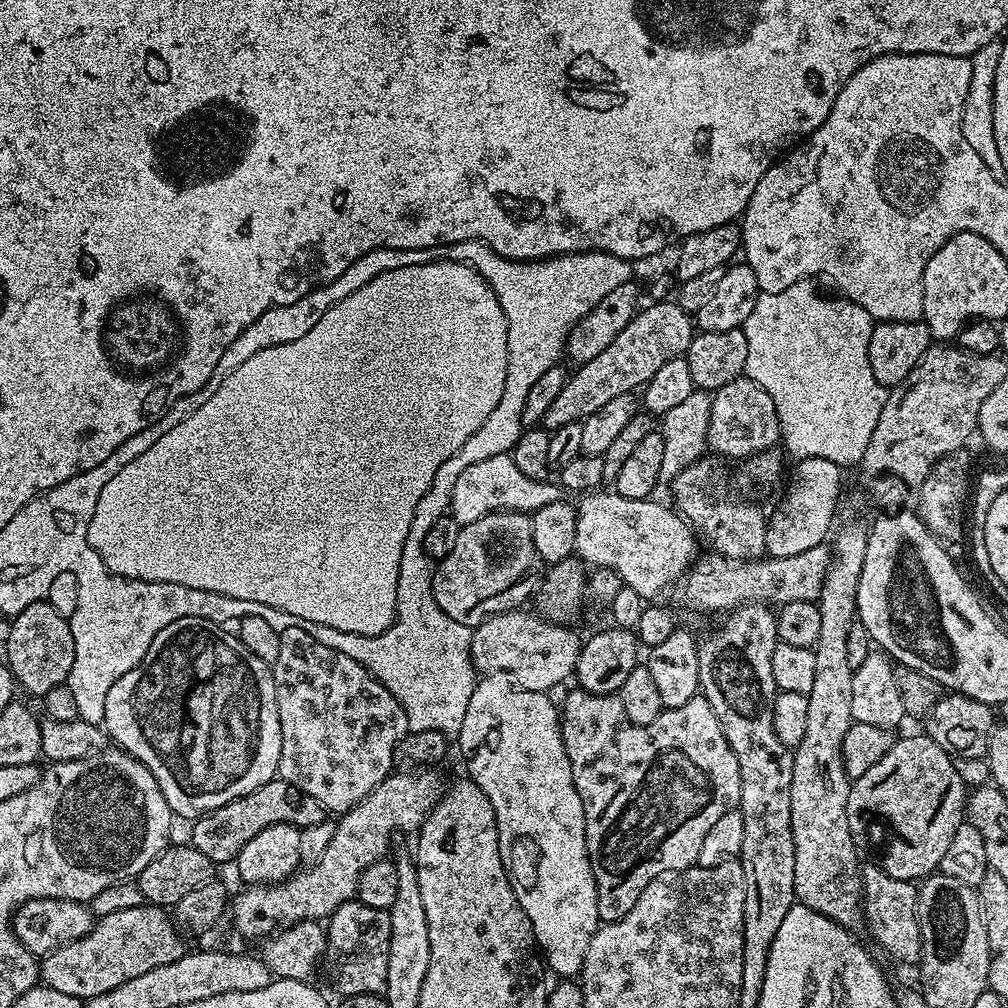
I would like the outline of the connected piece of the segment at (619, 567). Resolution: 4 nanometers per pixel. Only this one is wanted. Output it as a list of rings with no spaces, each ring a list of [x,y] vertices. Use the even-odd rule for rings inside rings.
[[[596,490],[583,497],[576,509],[576,551],[575,555],[583,560],[585,565],[593,569],[609,568],[620,575],[621,581],[627,587],[638,590],[645,601],[652,602],[657,599],[663,588],[679,581],[687,573],[698,556],[698,537],[692,531],[691,524],[679,512],[659,504],[656,498],[647,500],[631,500],[622,498],[614,490]]]

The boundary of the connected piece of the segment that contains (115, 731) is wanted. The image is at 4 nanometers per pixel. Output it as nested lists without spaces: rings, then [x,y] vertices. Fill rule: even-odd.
[[[195,616],[194,618],[178,618],[178,622],[170,622],[158,634],[154,634],[154,642],[150,642],[150,650],[146,650],[146,658],[130,674],[122,674],[114,686],[110,686],[110,694],[106,694],[106,714],[104,715],[103,729],[110,737],[115,747],[124,749],[129,756],[138,762],[144,763],[150,770],[150,774],[156,776],[158,786],[170,806],[170,810],[177,816],[195,818],[201,814],[213,812],[215,808],[221,808],[226,802],[230,802],[239,796],[245,796],[247,792],[256,787],[257,777],[244,776],[252,768],[252,755],[256,752],[256,735],[260,732],[260,700],[252,696],[252,676],[248,673],[246,665],[240,661],[241,653],[223,644],[220,640],[208,636],[208,631],[213,631],[214,625],[208,620]]]

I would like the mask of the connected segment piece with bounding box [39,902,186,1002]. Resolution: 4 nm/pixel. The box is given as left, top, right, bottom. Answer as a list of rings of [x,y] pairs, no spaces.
[[[145,902],[134,910],[118,910],[99,917],[84,936],[43,957],[40,980],[49,988],[88,1002],[91,996],[103,998],[108,991],[148,970],[174,962],[185,954],[186,947],[175,919],[164,912],[167,911],[163,907]]]

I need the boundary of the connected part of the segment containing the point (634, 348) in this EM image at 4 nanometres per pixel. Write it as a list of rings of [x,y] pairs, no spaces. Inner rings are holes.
[[[671,299],[649,303],[649,308],[641,307],[631,322],[624,327],[622,334],[598,354],[598,358],[590,358],[590,362],[579,365],[569,375],[562,386],[558,398],[550,402],[550,410],[546,410],[542,424],[545,429],[555,430],[567,424],[578,424],[585,420],[594,410],[602,410],[606,402],[618,398],[618,394],[635,393],[654,378],[662,366],[670,358],[678,358],[687,353],[694,335],[694,320],[679,302]]]

